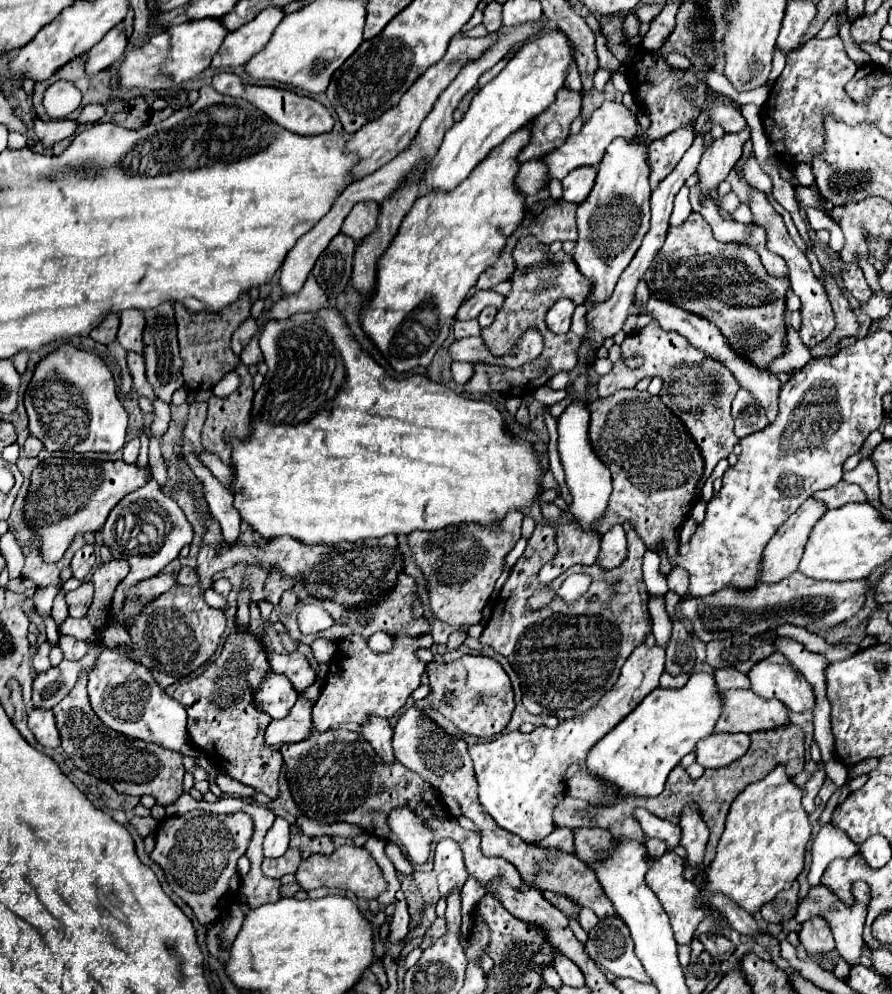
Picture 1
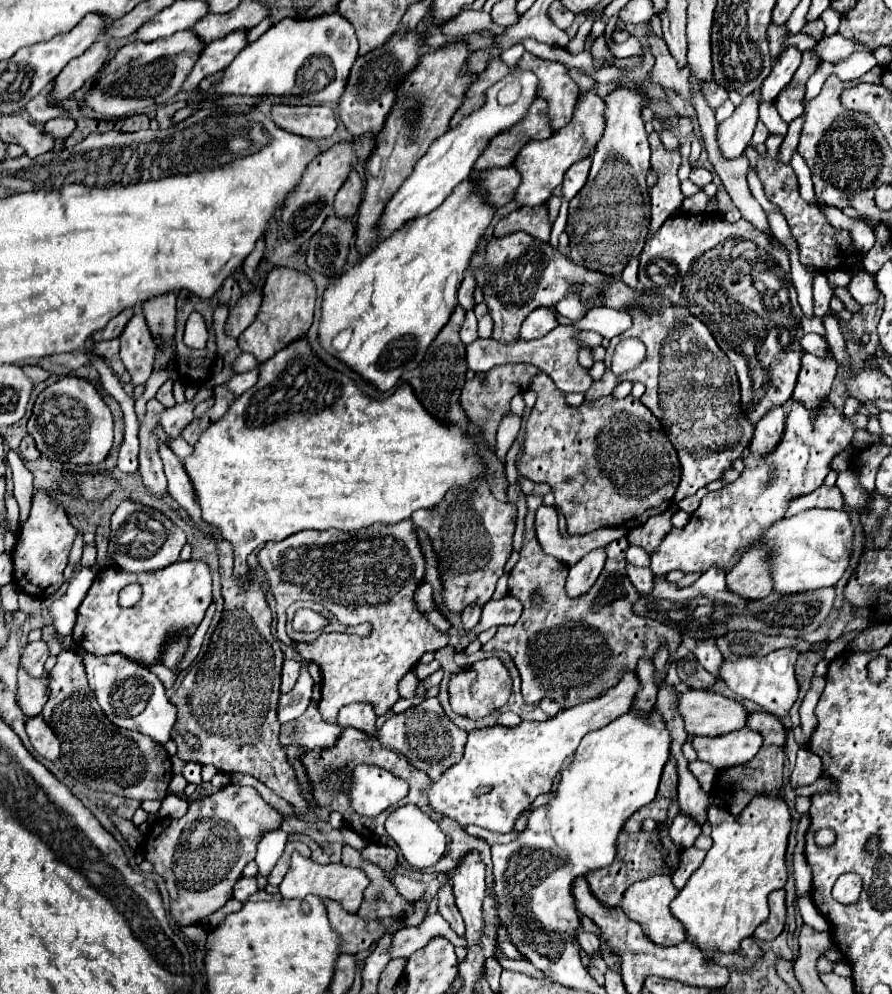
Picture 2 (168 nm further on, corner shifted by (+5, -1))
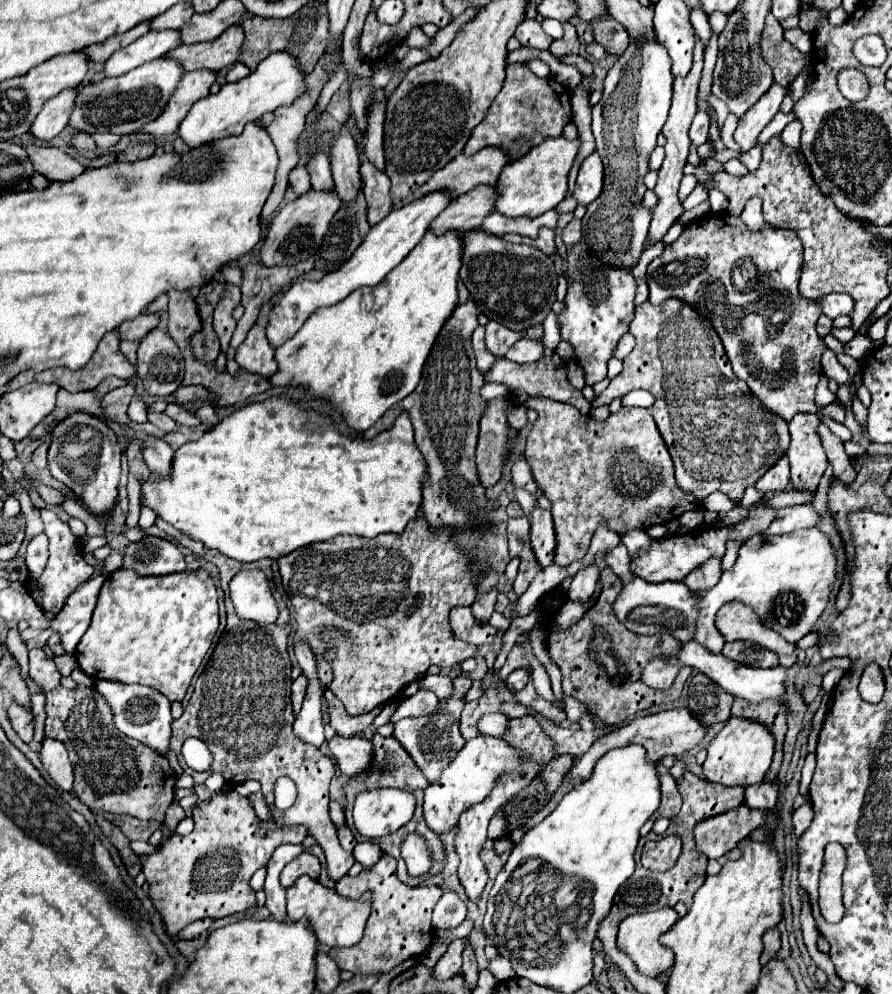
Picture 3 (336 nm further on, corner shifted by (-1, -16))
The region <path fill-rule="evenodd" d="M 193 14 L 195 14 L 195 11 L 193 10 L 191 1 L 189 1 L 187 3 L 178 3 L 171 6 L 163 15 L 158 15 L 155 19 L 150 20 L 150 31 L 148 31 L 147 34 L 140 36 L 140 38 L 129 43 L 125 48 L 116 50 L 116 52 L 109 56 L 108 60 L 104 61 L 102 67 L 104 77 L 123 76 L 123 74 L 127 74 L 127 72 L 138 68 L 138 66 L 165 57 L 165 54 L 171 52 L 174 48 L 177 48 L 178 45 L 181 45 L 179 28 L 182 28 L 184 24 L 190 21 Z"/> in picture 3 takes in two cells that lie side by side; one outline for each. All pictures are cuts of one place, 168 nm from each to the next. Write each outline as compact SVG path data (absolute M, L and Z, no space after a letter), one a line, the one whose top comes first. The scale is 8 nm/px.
M191 1L187 3L178 3L168 8L163 15L156 16L149 21L149 28L152 31L172 31L179 30L184 24L191 20L195 11Z
M148 31L125 48L120 48L105 60L102 72L105 78L123 76L130 70L147 64L152 60L165 57L165 54L177 48L180 43L180 31Z

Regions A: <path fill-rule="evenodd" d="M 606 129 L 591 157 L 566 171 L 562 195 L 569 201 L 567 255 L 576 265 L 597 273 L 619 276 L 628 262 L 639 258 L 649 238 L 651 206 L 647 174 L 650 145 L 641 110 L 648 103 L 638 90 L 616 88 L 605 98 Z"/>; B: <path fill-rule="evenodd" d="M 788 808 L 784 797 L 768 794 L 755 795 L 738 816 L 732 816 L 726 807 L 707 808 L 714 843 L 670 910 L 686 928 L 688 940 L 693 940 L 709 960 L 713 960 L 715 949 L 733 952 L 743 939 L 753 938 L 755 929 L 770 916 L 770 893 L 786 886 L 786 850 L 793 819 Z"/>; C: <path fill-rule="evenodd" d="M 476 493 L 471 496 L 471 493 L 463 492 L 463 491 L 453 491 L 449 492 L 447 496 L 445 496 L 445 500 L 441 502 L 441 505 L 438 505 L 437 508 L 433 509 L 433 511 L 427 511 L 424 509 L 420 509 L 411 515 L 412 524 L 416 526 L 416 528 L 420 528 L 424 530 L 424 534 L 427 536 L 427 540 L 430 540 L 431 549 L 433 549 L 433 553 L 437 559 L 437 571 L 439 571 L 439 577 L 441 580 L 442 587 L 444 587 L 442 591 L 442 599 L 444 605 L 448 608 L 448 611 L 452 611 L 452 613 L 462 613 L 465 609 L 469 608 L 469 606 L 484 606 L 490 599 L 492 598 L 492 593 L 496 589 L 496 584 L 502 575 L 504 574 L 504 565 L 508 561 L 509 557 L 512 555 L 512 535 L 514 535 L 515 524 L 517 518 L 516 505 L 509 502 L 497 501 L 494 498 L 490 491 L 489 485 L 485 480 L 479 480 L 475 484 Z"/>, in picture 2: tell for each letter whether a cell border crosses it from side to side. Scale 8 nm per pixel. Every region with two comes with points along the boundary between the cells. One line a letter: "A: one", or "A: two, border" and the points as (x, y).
A: two, border (591, 157), (590, 168), (585, 182), (570, 201)
B: one
C: one

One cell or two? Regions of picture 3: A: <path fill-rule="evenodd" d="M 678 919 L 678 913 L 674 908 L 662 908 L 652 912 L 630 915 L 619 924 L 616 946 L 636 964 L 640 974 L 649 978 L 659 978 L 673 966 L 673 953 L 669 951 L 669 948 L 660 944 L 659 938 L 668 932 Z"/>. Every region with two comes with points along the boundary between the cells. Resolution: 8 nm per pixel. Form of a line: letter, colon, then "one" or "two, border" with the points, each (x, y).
A: one

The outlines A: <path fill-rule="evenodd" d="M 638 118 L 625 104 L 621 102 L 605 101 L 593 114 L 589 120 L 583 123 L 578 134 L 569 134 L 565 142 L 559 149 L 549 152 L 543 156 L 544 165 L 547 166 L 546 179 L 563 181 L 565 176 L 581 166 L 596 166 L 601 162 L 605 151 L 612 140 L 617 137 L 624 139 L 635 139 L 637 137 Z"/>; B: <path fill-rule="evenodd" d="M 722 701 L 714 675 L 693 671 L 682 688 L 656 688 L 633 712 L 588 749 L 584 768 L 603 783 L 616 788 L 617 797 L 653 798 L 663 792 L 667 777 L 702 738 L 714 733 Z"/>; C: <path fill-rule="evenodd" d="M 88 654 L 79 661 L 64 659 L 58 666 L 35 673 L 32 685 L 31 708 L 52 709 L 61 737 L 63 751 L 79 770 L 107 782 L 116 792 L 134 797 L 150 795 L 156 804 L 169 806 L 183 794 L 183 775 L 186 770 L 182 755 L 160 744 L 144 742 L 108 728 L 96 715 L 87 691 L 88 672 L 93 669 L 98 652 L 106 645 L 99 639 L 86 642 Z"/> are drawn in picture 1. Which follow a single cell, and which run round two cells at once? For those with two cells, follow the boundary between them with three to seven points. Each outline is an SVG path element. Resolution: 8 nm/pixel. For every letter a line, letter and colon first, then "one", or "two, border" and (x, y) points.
A: one
B: one
C: two, border (87, 673), (83, 671), (77, 677), (71, 689), (51, 708)

